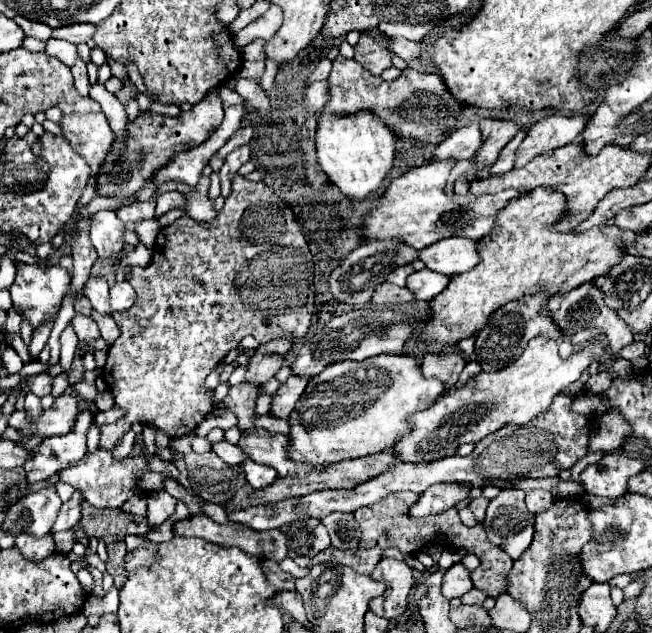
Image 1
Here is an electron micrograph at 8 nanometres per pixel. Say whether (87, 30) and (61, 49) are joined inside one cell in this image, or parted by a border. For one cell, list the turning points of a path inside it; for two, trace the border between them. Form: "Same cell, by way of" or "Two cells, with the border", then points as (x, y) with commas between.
Two cells, with the border (52, 38), (67, 40), (68, 42), (77, 45)

